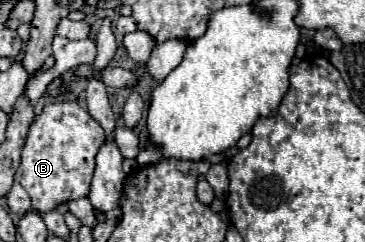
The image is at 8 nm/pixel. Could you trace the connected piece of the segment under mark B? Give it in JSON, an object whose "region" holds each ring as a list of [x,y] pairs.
{"region":[[[54,101],[46,105],[30,125],[22,161],[16,171],[16,183],[26,189],[32,207],[50,211],[62,201],[86,197],[94,173],[94,155],[104,141],[106,135],[100,123],[96,123],[76,101]]]}

